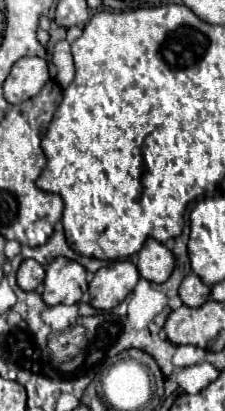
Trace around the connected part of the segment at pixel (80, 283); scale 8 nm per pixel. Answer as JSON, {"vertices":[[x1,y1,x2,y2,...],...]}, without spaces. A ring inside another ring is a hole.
{"vertices":[[56,258,48,268,46,268,46,278,44,278,44,292,42,298,48,306,56,304,78,304,82,294,88,290,88,280,86,280,86,268,78,264,76,260,68,258]]}

